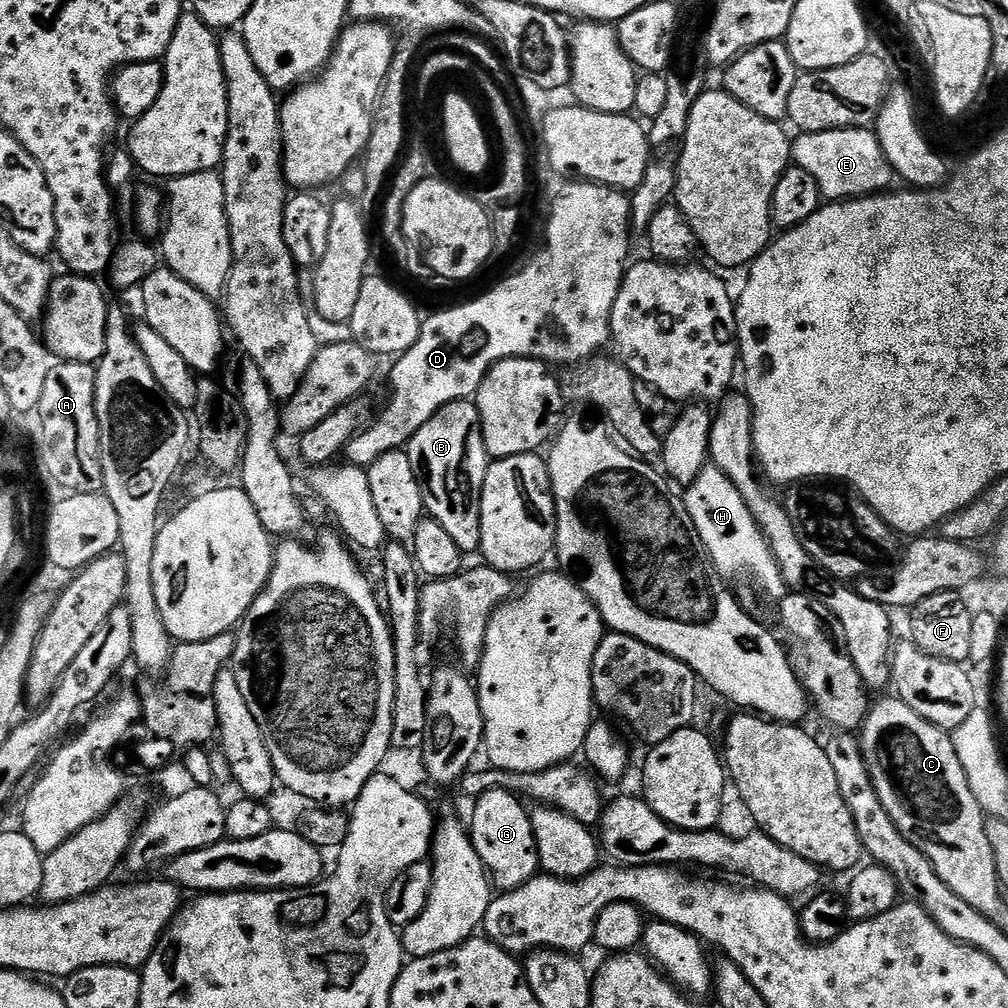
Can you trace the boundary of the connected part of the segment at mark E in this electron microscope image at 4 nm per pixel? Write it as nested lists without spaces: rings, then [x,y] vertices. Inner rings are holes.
[[[835,128],[825,132],[805,132],[792,140],[795,167],[806,170],[828,202],[875,196],[893,187],[894,173],[888,165],[875,131],[868,128]]]

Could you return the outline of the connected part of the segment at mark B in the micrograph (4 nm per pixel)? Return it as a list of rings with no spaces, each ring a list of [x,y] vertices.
[[[459,400],[442,406],[442,410],[438,410],[434,418],[430,418],[430,422],[414,434],[412,441],[406,445],[406,451],[422,486],[425,513],[437,520],[450,538],[454,538],[454,546],[458,546],[461,552],[479,553],[482,538],[480,499],[490,457],[475,403]]]

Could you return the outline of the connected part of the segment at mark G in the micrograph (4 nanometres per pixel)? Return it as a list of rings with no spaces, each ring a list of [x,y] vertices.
[[[501,788],[490,790],[475,797],[472,808],[470,835],[478,858],[482,858],[488,879],[500,892],[509,892],[530,882],[540,872],[540,859],[534,842],[532,817],[529,809],[523,808],[521,797]]]

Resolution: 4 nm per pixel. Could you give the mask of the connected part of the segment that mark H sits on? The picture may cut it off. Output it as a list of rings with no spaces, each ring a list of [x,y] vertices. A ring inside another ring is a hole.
[[[706,466],[702,474],[687,485],[685,492],[688,493],[683,493],[684,505],[717,572],[728,582],[732,582],[735,576],[749,576],[772,602],[779,602],[786,595],[780,567],[768,549],[768,539],[760,532],[750,510],[746,510],[742,494],[734,490],[734,482],[730,482],[722,470]]]

